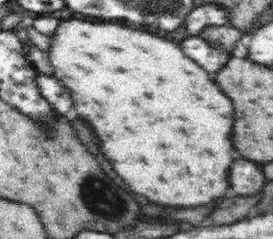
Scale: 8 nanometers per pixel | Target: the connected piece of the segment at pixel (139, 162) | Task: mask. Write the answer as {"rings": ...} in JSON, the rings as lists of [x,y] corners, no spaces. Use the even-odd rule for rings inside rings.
{"rings":[[[67,20],[53,38],[51,62],[55,76],[75,94],[77,112],[95,128],[103,154],[131,192],[161,206],[197,208],[217,202],[229,190],[229,164],[237,160],[233,148],[233,102],[199,64],[193,64],[181,48],[147,32],[115,26]]]}

